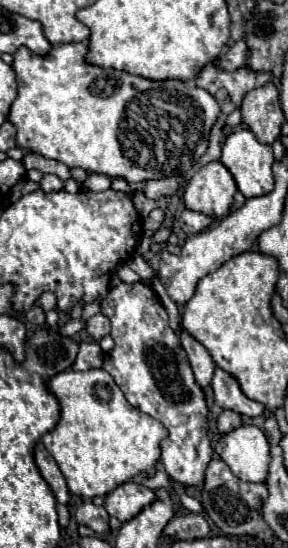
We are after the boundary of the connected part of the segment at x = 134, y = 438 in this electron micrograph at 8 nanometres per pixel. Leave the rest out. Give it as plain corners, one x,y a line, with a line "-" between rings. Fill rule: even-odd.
104,369
64,371
50,381
62,415
58,425
42,437
44,447
66,477
68,489
78,497
108,495
138,473
152,477
160,463
160,441
168,437
166,427
132,407
112,375

